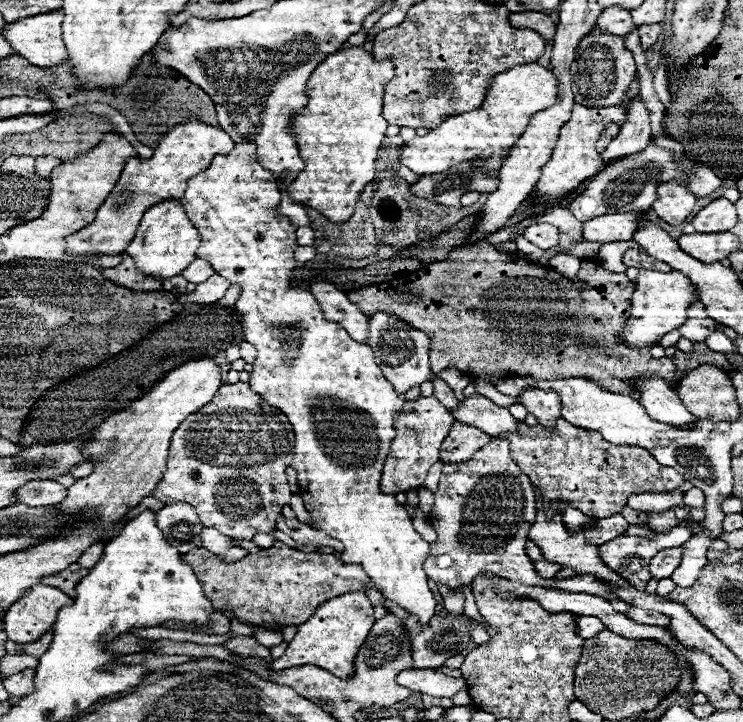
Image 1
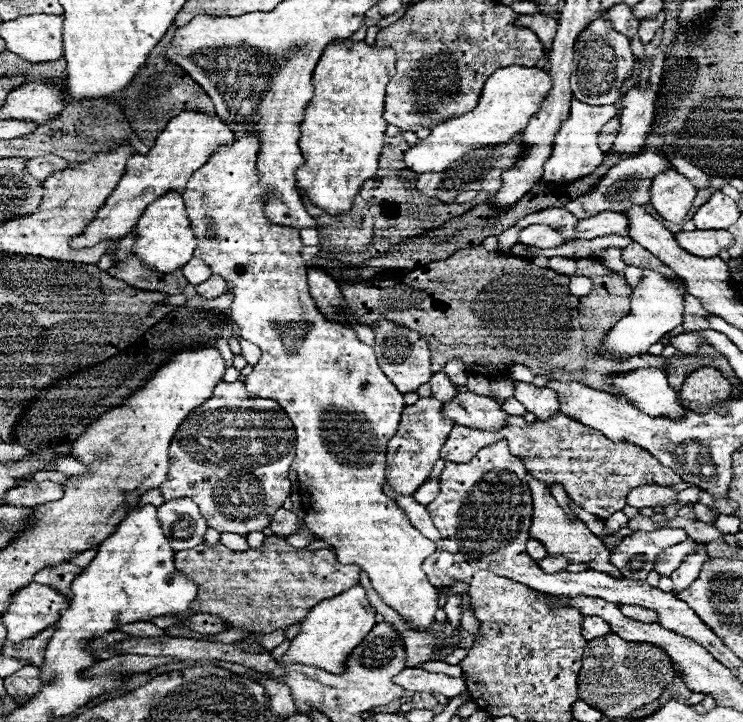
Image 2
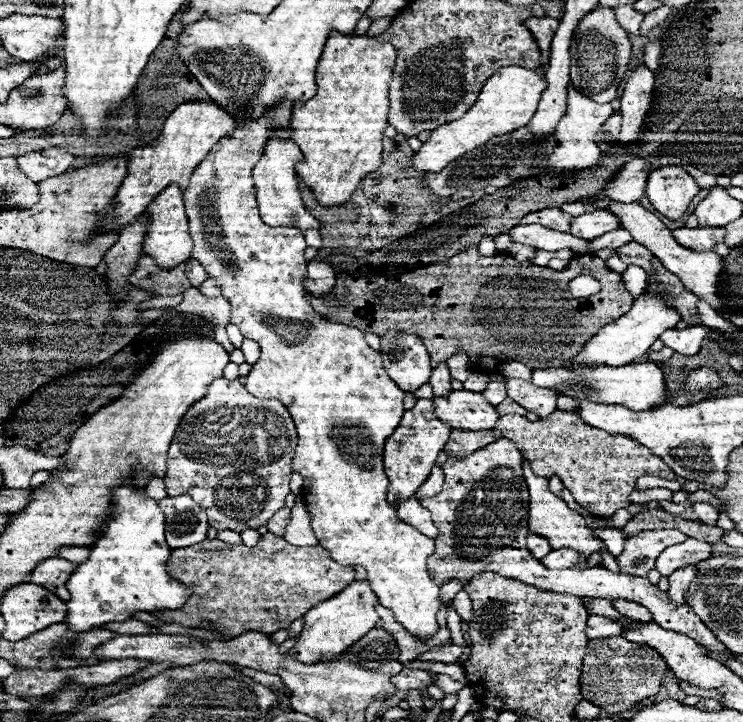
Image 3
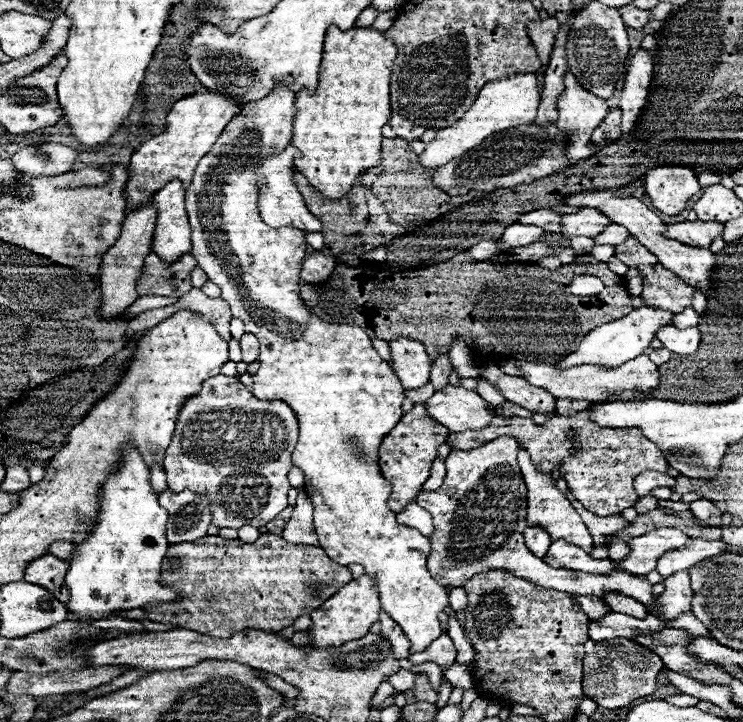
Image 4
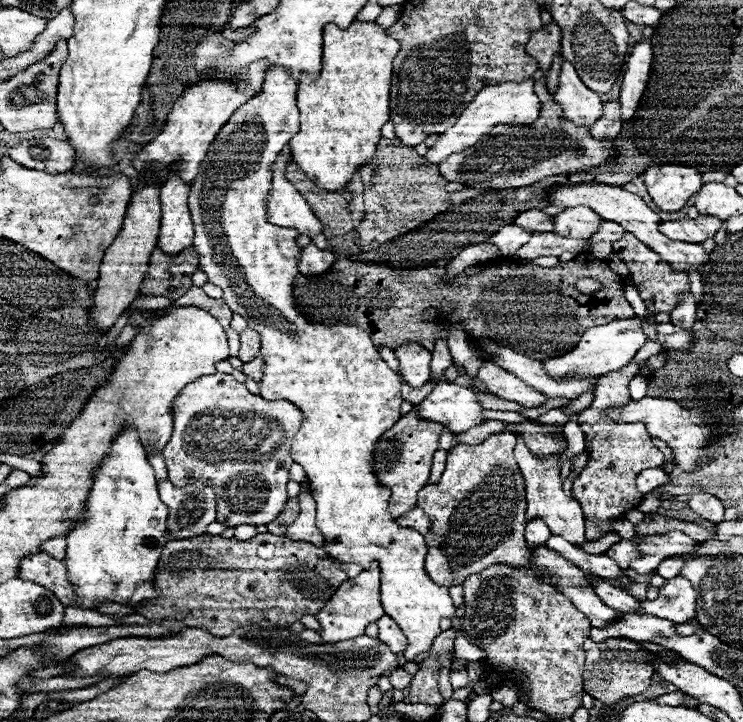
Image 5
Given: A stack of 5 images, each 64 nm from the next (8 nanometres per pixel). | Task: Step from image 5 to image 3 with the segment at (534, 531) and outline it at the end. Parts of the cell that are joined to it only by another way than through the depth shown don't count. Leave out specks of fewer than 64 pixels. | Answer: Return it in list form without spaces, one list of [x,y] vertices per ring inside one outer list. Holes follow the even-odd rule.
[[[530,534],[528,536],[528,548],[530,548],[530,552],[532,552],[532,556],[534,558],[542,558],[542,556],[546,556],[546,552],[550,552],[550,544],[544,540],[544,538],[538,538],[536,534]]]

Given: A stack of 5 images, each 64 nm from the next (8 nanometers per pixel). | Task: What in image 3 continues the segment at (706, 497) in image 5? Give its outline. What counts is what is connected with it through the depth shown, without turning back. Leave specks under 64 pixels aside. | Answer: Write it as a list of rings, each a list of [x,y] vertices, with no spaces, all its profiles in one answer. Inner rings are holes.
[[[700,502],[693,503],[692,509],[700,521],[710,525],[716,524],[716,520],[718,520],[718,514],[720,514],[720,512],[718,512],[718,510],[714,510],[710,504],[704,504]]]

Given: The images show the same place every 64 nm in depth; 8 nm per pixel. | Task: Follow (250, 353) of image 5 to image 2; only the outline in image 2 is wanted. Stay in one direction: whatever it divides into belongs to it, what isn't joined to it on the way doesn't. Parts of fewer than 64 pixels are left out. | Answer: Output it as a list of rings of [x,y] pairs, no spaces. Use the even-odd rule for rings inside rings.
[[[240,340],[240,346],[242,346],[242,356],[246,358],[246,362],[250,366],[254,366],[258,362],[258,356],[260,356],[260,348],[248,340]]]

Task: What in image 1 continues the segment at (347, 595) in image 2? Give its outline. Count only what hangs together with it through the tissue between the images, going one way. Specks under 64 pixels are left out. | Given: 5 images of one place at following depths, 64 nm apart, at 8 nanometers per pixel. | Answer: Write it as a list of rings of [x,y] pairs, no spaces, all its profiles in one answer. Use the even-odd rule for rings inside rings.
[[[350,592],[324,602],[316,614],[298,626],[296,636],[290,640],[282,658],[270,662],[270,668],[290,668],[294,664],[314,664],[334,672],[338,678],[350,678],[354,674],[354,656],[364,644],[374,624],[372,604],[362,592]]]

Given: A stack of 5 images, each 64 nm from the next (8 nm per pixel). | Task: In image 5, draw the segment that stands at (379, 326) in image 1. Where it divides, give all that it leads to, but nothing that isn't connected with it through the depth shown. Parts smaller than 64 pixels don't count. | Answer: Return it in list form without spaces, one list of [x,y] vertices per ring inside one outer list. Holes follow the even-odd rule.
[[[402,344],[394,350],[398,358],[398,374],[402,380],[412,386],[420,388],[430,380],[430,358],[432,354],[420,344]]]

